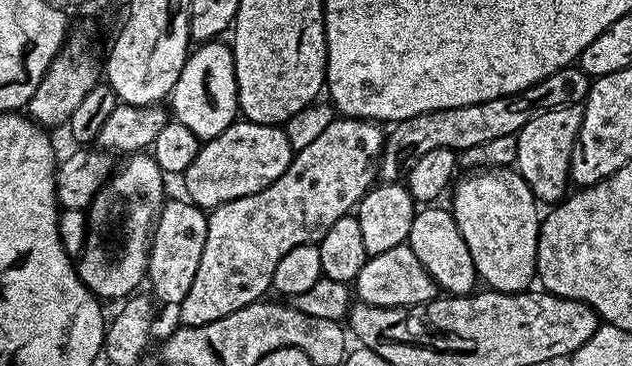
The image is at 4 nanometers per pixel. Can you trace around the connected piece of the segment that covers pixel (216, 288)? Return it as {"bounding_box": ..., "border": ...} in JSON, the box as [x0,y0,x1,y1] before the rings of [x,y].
{"bounding_box":[180,116,386,326],"border":[[[337,116],[334,119],[302,150],[300,147],[294,153],[293,163],[283,176],[279,176],[279,180],[251,196],[216,206],[208,215],[207,244],[203,244],[203,256],[199,256],[199,268],[195,271],[195,280],[191,280],[191,292],[187,292],[181,301],[180,325],[202,326],[223,320],[223,316],[231,316],[231,312],[239,312],[239,308],[247,308],[247,304],[262,301],[273,285],[275,264],[279,264],[291,248],[319,243],[328,229],[340,217],[348,215],[371,189],[375,180],[375,162],[369,159],[369,150],[377,152],[384,147],[386,131],[378,123],[363,118]]]}

